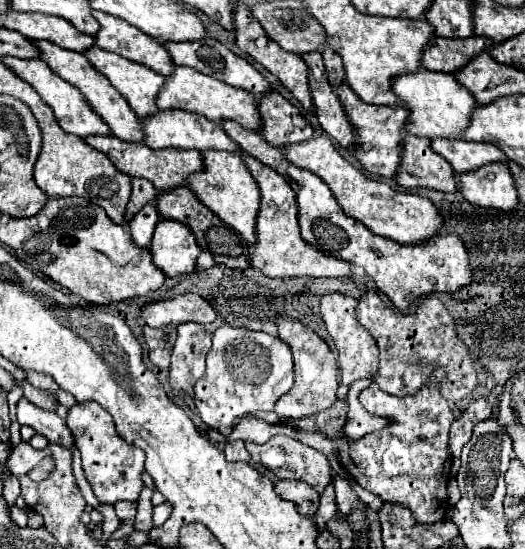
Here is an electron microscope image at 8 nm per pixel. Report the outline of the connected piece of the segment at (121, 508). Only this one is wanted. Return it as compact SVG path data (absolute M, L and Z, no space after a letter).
M119 501L119 503L115 505L115 513L117 513L117 517L119 517L121 521L133 519L135 513L137 513L137 503L133 503L133 501Z

